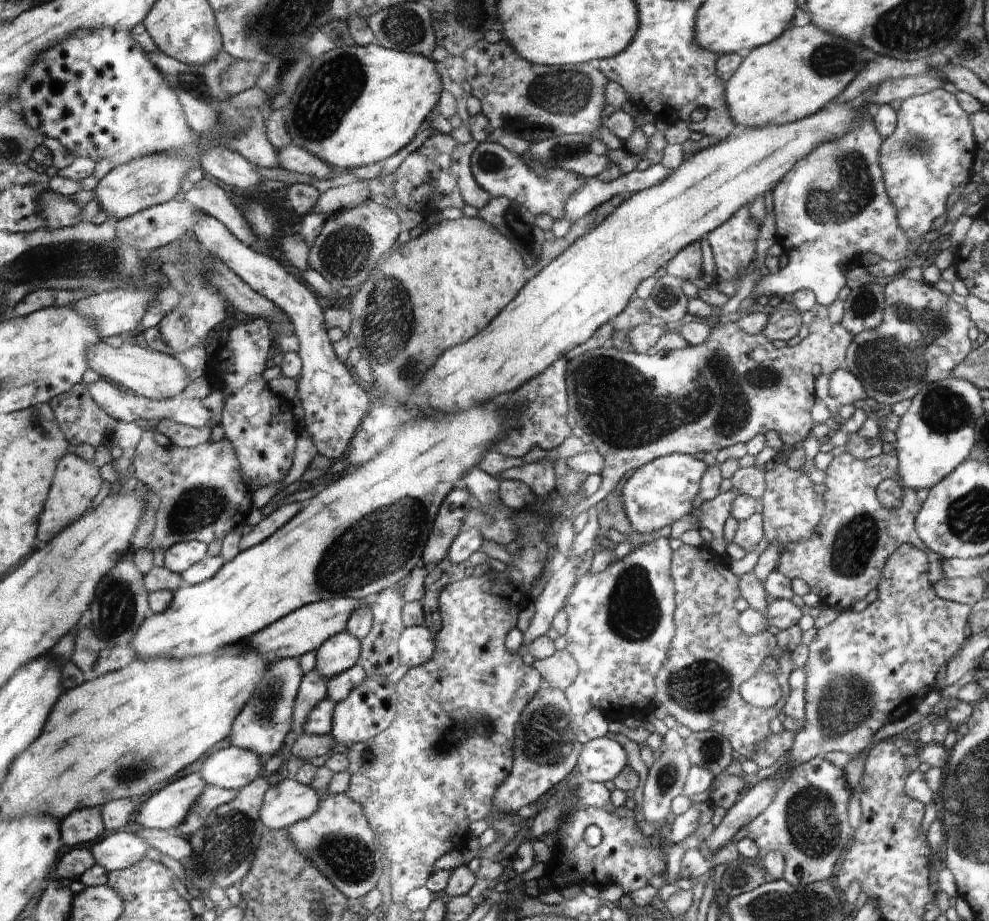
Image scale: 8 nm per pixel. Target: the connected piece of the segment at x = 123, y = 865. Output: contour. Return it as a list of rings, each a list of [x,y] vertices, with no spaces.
[[[121,829],[96,842],[91,850],[98,865],[108,872],[118,872],[138,864],[149,848],[146,840],[137,833]]]

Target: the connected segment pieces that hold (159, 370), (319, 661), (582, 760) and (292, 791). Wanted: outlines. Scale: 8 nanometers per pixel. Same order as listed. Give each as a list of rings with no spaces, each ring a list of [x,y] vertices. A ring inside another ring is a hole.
[[[100,341],[89,354],[89,366],[100,378],[112,381],[137,396],[158,401],[170,399],[178,395],[190,385],[187,368],[174,356],[159,351],[140,348],[136,344],[125,341],[120,348],[112,348]]]
[[[343,631],[341,634],[328,638],[316,650],[314,670],[320,674],[320,678],[328,680],[357,665],[359,657],[360,641],[352,634]]]
[[[594,738],[582,744],[578,758],[578,770],[583,780],[604,783],[614,778],[629,766],[624,748],[614,738]]]
[[[292,777],[270,785],[265,794],[261,820],[265,829],[289,829],[298,822],[307,820],[321,808],[322,796],[309,786],[303,786]]]

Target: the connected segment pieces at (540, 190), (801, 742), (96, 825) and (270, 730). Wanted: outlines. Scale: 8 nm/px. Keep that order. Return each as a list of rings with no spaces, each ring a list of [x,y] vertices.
[[[480,142],[469,159],[471,174],[480,188],[484,188],[491,198],[504,197],[524,206],[534,217],[548,214],[554,220],[564,218],[567,203],[580,186],[584,186],[585,177],[564,168],[545,168],[542,175],[532,170],[523,156],[509,152],[498,143]]]
[[[910,544],[900,546],[882,570],[876,601],[862,612],[854,612],[852,609],[842,611],[834,622],[818,629],[816,637],[810,642],[810,654],[804,666],[805,721],[800,732],[795,734],[786,763],[780,767],[778,776],[770,776],[768,780],[756,784],[726,812],[720,824],[714,828],[712,836],[703,842],[711,852],[716,852],[730,842],[734,834],[764,812],[766,806],[770,806],[778,788],[796,766],[808,762],[814,756],[823,756],[835,750],[850,756],[864,754],[865,750],[870,749],[873,735],[879,729],[915,712],[918,704],[932,691],[940,667],[949,664],[952,656],[967,643],[972,606],[938,598],[928,582],[928,568],[927,556],[922,550]]]
[[[98,806],[71,813],[60,822],[60,826],[62,826],[62,842],[66,844],[66,849],[96,842],[106,831],[102,808]]]
[[[284,658],[271,662],[270,668],[266,670],[265,678],[258,685],[257,692],[253,694],[237,720],[234,721],[233,732],[230,734],[231,746],[250,750],[262,758],[274,756],[280,752],[284,738],[290,732],[294,698],[298,693],[300,680],[304,676],[298,659]]]

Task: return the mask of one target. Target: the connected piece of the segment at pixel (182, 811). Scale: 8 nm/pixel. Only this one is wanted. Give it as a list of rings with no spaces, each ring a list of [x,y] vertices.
[[[200,772],[170,782],[161,793],[152,795],[142,804],[134,814],[133,823],[148,829],[174,832],[208,785]]]

